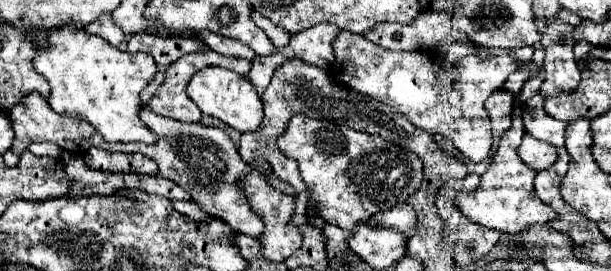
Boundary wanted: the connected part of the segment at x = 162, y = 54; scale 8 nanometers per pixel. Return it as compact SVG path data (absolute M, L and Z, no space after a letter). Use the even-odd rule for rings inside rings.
M147 32L133 34L127 46L129 46L127 52L131 52L131 54L133 52L151 54L155 58L155 64L157 64L157 72L154 79L141 92L141 100L144 105L154 96L164 81L167 66L171 66L183 54L205 50L205 44L201 44L201 40L197 40L197 38L189 38L189 36L161 38L161 36L147 34Z

